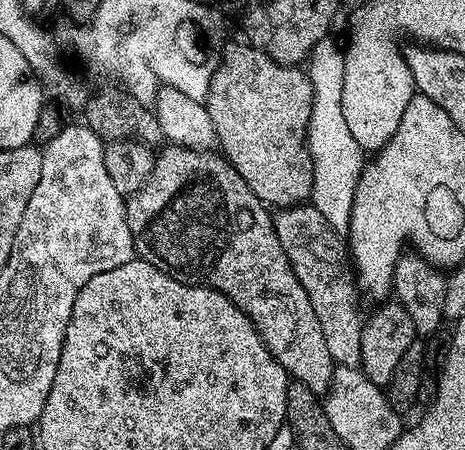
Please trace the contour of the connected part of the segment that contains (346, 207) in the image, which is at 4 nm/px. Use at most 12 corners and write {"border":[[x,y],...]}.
{"border":[[320,40],[307,147],[310,203],[347,230],[366,164],[342,115],[344,50]]}

